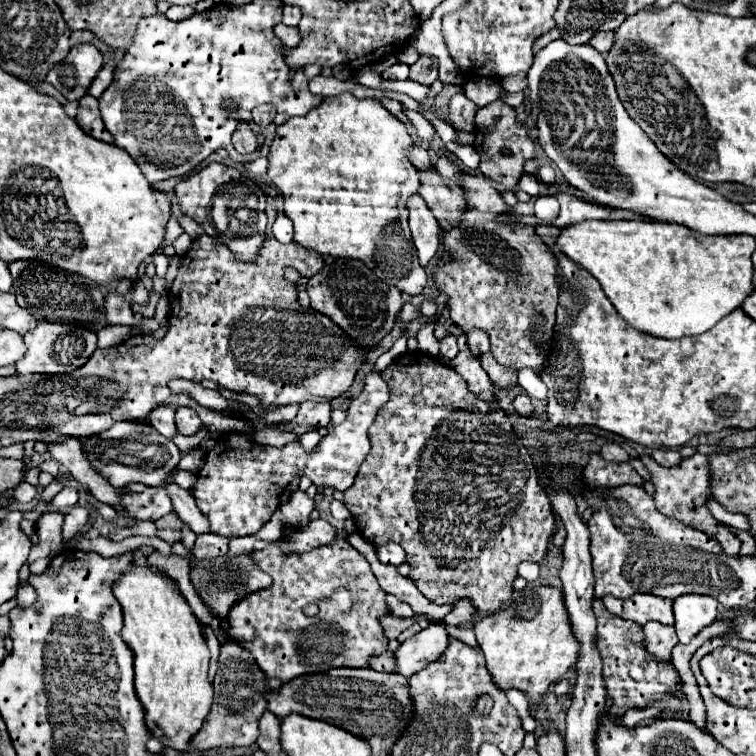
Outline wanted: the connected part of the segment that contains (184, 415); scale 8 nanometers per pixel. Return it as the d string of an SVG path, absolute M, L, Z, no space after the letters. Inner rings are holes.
M179 407L177 409L177 415L175 415L175 423L177 423L177 429L183 433L183 435L193 435L195 431L201 429L201 419L197 417L197 413L189 407Z

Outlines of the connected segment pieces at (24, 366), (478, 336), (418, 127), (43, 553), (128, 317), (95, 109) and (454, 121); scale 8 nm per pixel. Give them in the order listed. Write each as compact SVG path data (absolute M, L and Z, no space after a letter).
M39 323L23 337L27 353L15 363L19 375L27 373L69 373L75 367L81 367L91 353L97 349L97 333L85 327L65 325L65 323Z
M469 331L467 333L468 346L475 356L480 356L490 351L490 340L484 331Z
M403 105L403 109L408 119L413 121L413 127L415 127L415 131L417 131L419 139L421 139L421 141L425 141L425 143L431 143L431 141L433 141L433 135L435 135L433 125L431 125L429 121L425 121L425 117L423 117L423 115L415 113L415 111L408 109L405 105Z
M49 511L49 513L41 515L41 519L37 521L39 541L31 547L27 563L33 563L35 559L41 559L41 557L51 559L65 549L63 537L61 537L61 523L63 523L63 513L59 513L59 511Z
M117 293L107 295L105 299L105 311L107 311L107 321L109 325L129 325L136 326L141 335L150 335L151 332L145 329L140 320L134 318L131 305Z
M85 95L79 99L79 111L77 111L77 123L85 133L89 133L95 139L113 143L113 137L109 131L105 131L103 119L99 115L99 101L93 95Z
M455 93L449 101L447 107L447 119L451 121L451 125L457 131L463 133L475 133L475 113L477 113L477 105L465 97L463 93Z

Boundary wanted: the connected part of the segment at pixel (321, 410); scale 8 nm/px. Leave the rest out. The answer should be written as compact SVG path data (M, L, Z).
M307 401L307 403L303 403L303 407L299 407L299 413L297 413L295 421L287 423L285 429L295 431L297 437L299 437L313 427L327 427L331 423L329 413L331 413L329 401L319 401L319 403Z

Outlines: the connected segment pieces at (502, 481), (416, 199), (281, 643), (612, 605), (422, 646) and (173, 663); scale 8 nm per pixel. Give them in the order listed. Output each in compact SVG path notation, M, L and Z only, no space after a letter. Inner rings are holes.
M423 351L417 353L405 353L397 357L383 373L383 381L389 385L391 399L381 411L377 413L373 425L369 427L369 439L371 439L371 451L367 453L367 459L359 467L359 473L355 477L355 483L343 493L343 503L351 511L357 529L361 535L375 543L375 545L385 545L385 543L399 543L405 553L407 561L411 565L411 579L419 587L419 591L433 603L437 605L451 605L461 597L469 597L475 601L475 607L481 613L495 613L503 603L507 603L513 595L513 581L517 577L517 567L523 561L541 561L547 555L547 545L555 533L555 515L551 511L549 499L539 483L535 463L523 445L523 441L513 433L513 427L509 423L507 413L499 407L497 401L483 401L475 393L469 391L469 385L457 371L453 371L449 365L443 365L439 357L427 355Z
M411 195L407 201L409 209L409 227L413 235L413 243L417 247L421 265L427 267L431 257L439 251L441 245L441 229L431 209L425 205L421 195Z
M335 539L331 545L319 547L319 549L315 549L315 551L309 551L309 553L289 553L289 555L285 555L285 551L279 547L279 543L273 543L273 545L267 545L267 547L261 549L261 551L251 551L249 557L253 559L253 563L255 563L257 567L261 567L261 571L267 571L267 573L273 577L273 585L267 587L267 589L261 589L261 591L253 591L253 593L245 595L241 601L237 601L237 603L231 607L231 611L229 611L229 621L233 623L233 635L237 635L237 639L241 639L241 643L245 643L245 645L249 647L249 651L253 651L253 657L257 657L257 663L261 663L261 669L263 669L269 677L277 677L277 679L281 679L283 683L287 683L287 681L293 681L293 679L297 679L297 677L301 677L301 675L321 673L321 671L327 671L327 669L333 669L333 667L369 667L371 657L381 655L381 653L387 651L389 639L385 637L383 627L381 627L381 623L379 623L379 619L389 611L389 607L387 607L387 603L385 603L387 593L385 593L385 591L381 589L381 585L377 583L377 579L375 579L375 575L373 575L373 571L371 571L371 567L369 567L369 563L367 563L367 559L365 559L355 547L351 547L349 541L345 541L345 539ZM311 603L315 603L315 605L319 607L319 613L317 613L315 617L307 617L307 615L303 613L303 609L305 609L307 605L311 605Z
M613 595L603 597L605 607L623 619L635 621L639 625L647 621L659 621L673 625L673 601L657 595L633 595L629 599L619 599Z
M431 623L429 627L421 629L417 635L401 643L401 647L395 651L397 673L409 679L413 673L421 671L423 665L439 659L439 655L447 649L449 641L451 635L445 623Z
M133 565L127 569L125 575L113 583L113 595L123 607L125 625L121 637L135 657L135 691L145 707L145 723L155 737L161 737L165 747L187 751L187 741L201 729L201 723L209 713L209 703L213 703L213 687L207 679L209 647L205 643L201 623L181 593L179 583L147 565Z

